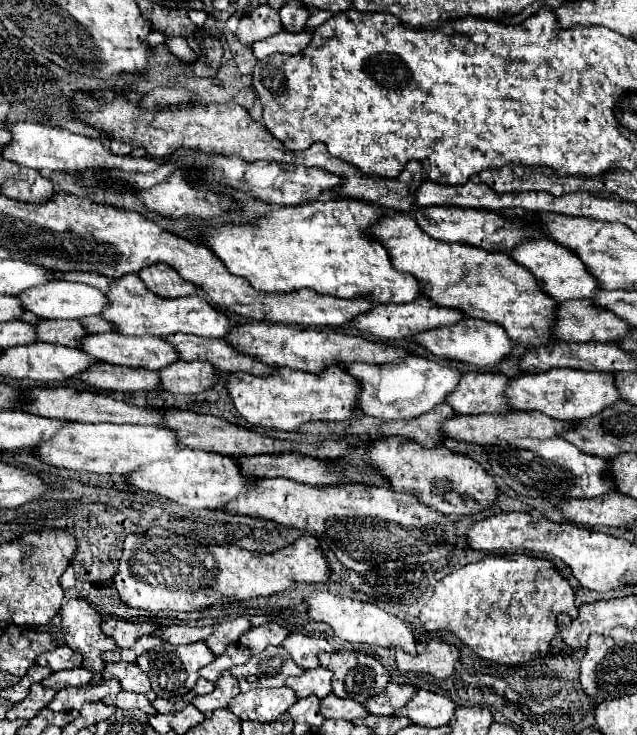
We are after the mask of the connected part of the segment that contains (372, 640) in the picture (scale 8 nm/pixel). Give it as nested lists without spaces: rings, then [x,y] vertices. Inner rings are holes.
[[[314,591],[308,599],[308,613],[314,621],[324,621],[332,627],[334,636],[341,640],[336,640],[336,644],[342,646],[346,641],[355,646],[378,646],[384,649],[390,647],[402,647],[408,655],[418,655],[418,643],[412,635],[412,631],[406,627],[406,623],[390,613],[386,613],[384,609],[372,605],[372,603],[364,603],[364,601],[356,601],[356,599],[348,599],[348,597],[340,597],[340,595],[332,595],[326,591]],[[402,629],[402,631],[400,631]]]

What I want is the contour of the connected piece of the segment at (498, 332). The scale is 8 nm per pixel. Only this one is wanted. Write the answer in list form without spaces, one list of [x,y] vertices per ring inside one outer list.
[[[464,317],[456,325],[450,325],[450,327],[438,327],[438,329],[422,331],[422,333],[414,335],[412,341],[418,343],[420,347],[424,347],[434,357],[470,363],[470,365],[478,365],[478,367],[496,365],[512,349],[506,331],[502,331],[502,327],[498,323],[488,323],[482,319],[470,319],[470,317]]]

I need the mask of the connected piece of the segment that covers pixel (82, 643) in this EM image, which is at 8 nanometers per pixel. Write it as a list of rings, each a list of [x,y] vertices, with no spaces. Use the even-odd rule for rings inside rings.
[[[84,599],[64,601],[60,615],[64,641],[84,657],[82,667],[86,667],[92,673],[100,673],[106,667],[100,655],[104,651],[116,649],[114,639],[106,637],[100,631],[102,615]]]

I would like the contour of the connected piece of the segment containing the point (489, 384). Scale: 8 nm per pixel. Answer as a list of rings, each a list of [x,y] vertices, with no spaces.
[[[464,373],[458,387],[446,395],[446,403],[454,407],[458,415],[476,413],[506,413],[504,389],[508,377],[500,373]]]

